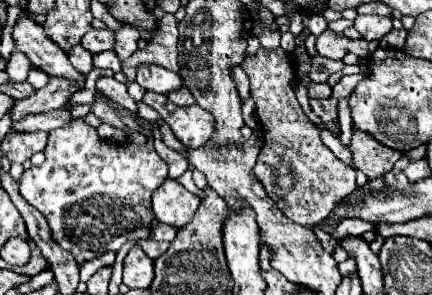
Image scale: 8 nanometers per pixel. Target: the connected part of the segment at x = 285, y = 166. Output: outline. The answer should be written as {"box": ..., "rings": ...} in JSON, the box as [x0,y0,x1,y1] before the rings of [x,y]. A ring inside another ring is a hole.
{"box":[241,48,357,228],"rings":[[[283,48],[269,54],[259,50],[255,56],[245,58],[241,68],[251,80],[251,96],[255,98],[257,116],[265,130],[265,146],[269,146],[261,150],[255,174],[287,218],[307,228],[317,226],[329,216],[341,198],[357,188],[355,170],[339,162],[335,154],[323,146],[319,128],[305,112],[299,112],[299,102],[295,98],[295,66]],[[269,156],[275,158],[275,164],[263,164],[269,162]],[[319,174],[323,178],[317,178]]]}

